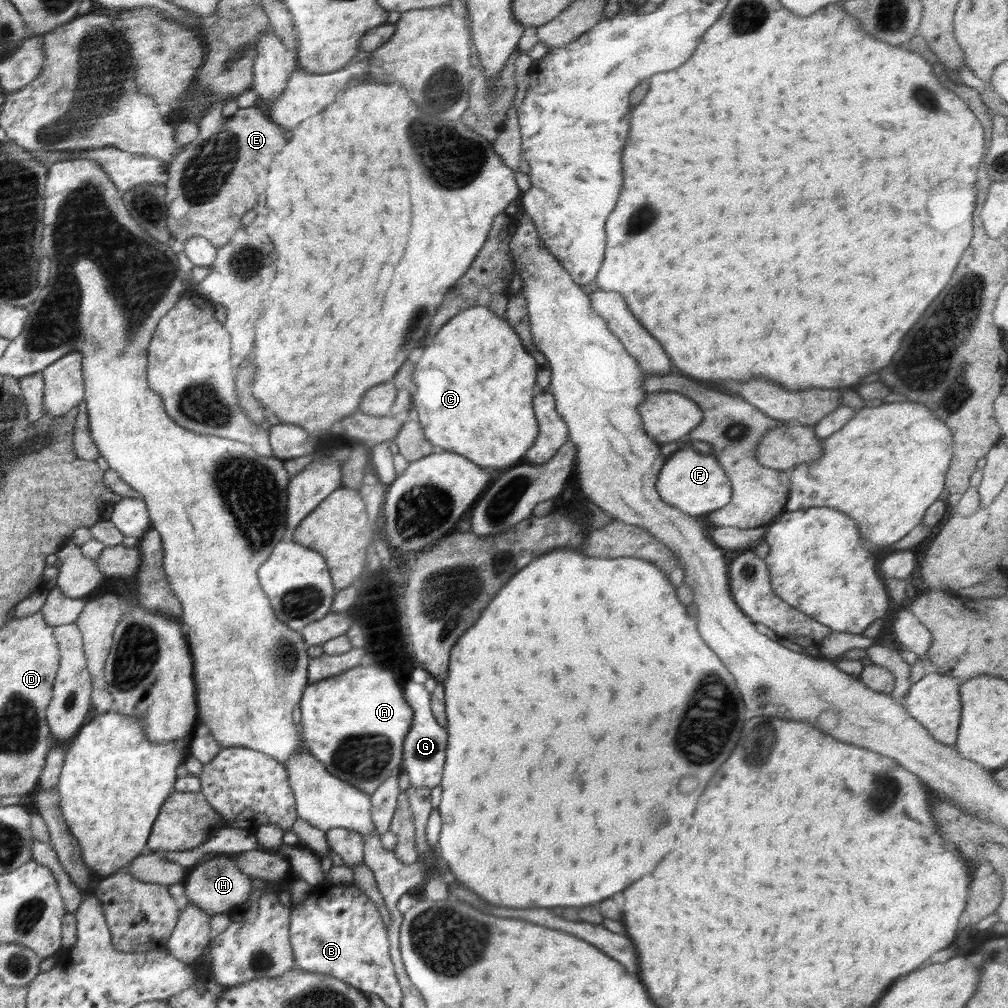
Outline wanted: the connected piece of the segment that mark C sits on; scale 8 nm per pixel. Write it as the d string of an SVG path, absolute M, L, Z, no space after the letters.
M474 305L461 310L455 317L452 317L452 320L449 320L440 328L440 332L436 336L432 337L432 342L423 348L419 354L419 358L420 360L416 362L416 368L413 370L413 381L416 385L416 392L412 394L412 402L416 412L418 412L419 422L422 425L426 438L436 446L437 450L461 454L468 458L469 461L475 462L478 466L485 469L508 470L513 466L526 462L525 454L539 433L535 411L532 410L532 397L536 395L534 388L536 384L537 362L531 354L527 353L520 337L506 318L499 317L489 308L480 305Z

